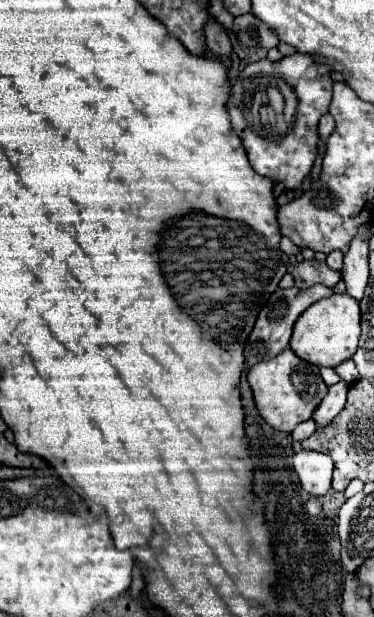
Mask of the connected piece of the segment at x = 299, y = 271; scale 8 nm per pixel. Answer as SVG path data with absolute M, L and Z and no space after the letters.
M317 260L289 264L289 272L293 274L297 288L311 288L315 284L323 284L323 286L333 288L341 280L339 272L331 270L325 262L317 262Z

